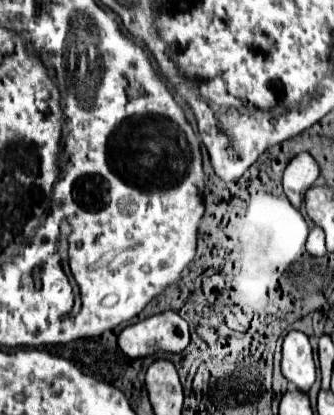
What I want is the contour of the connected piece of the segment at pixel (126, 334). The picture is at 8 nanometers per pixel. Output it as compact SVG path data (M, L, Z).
M167 310L127 326L117 336L117 346L131 360L156 353L179 354L189 346L189 326L177 312Z

